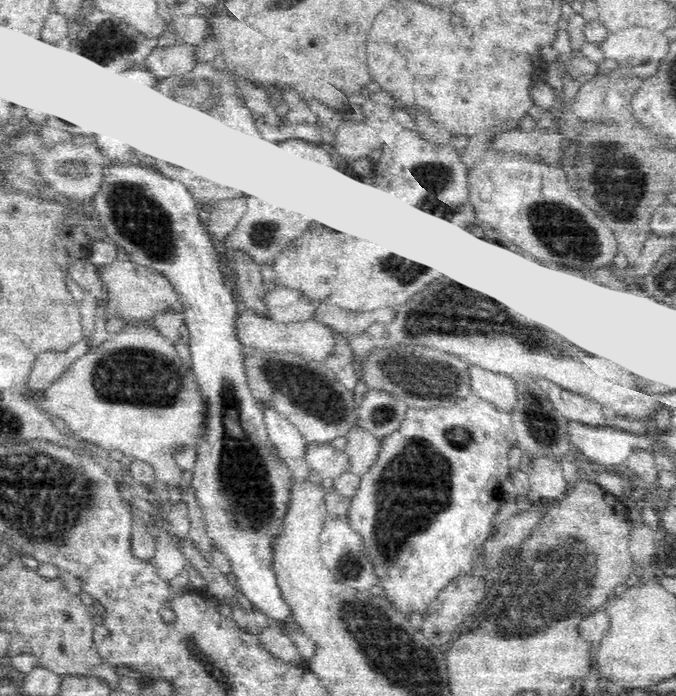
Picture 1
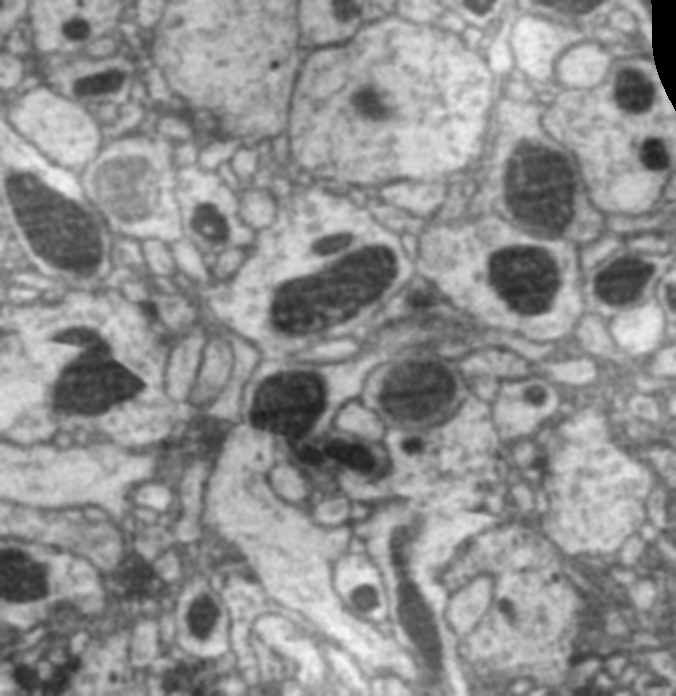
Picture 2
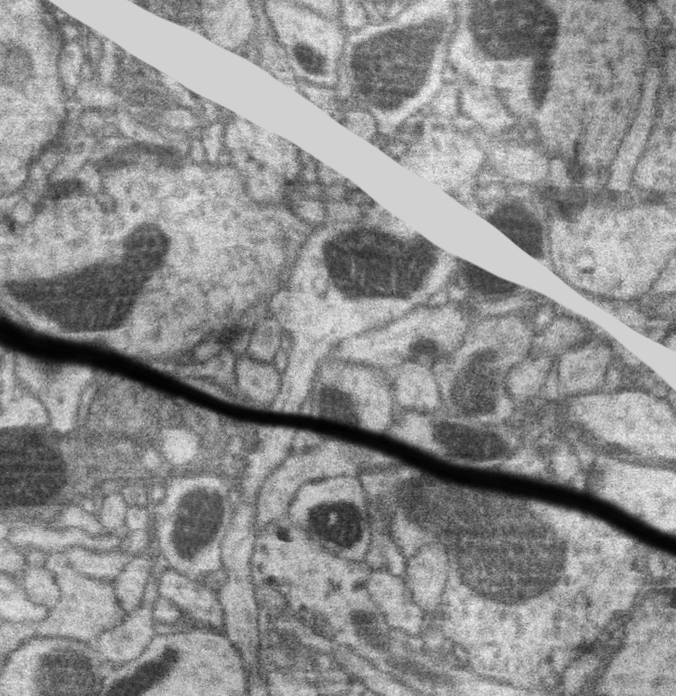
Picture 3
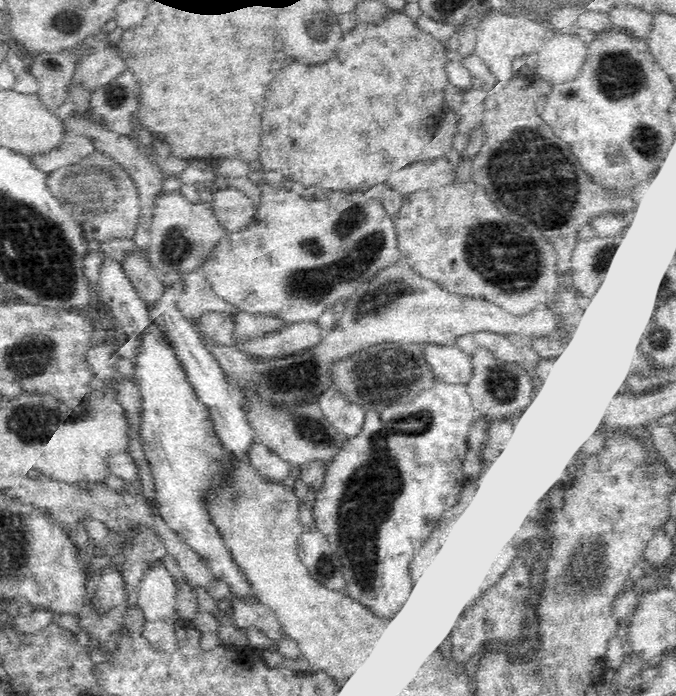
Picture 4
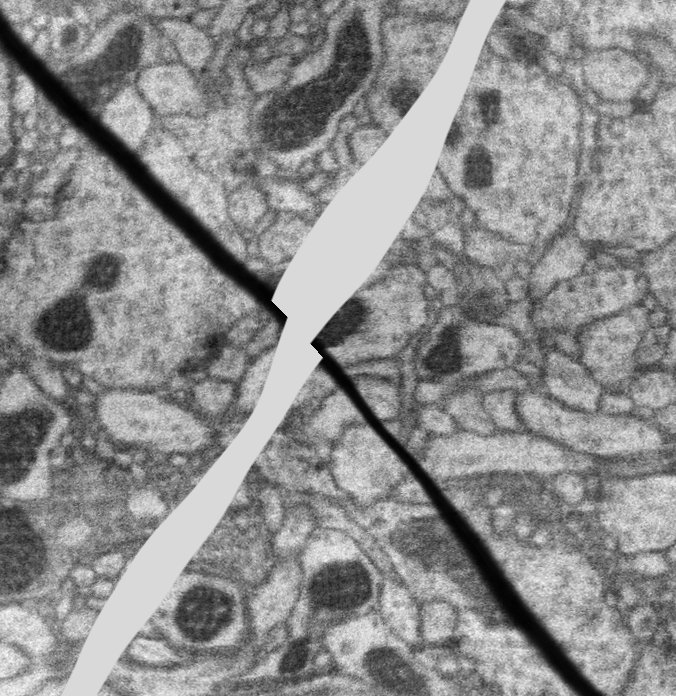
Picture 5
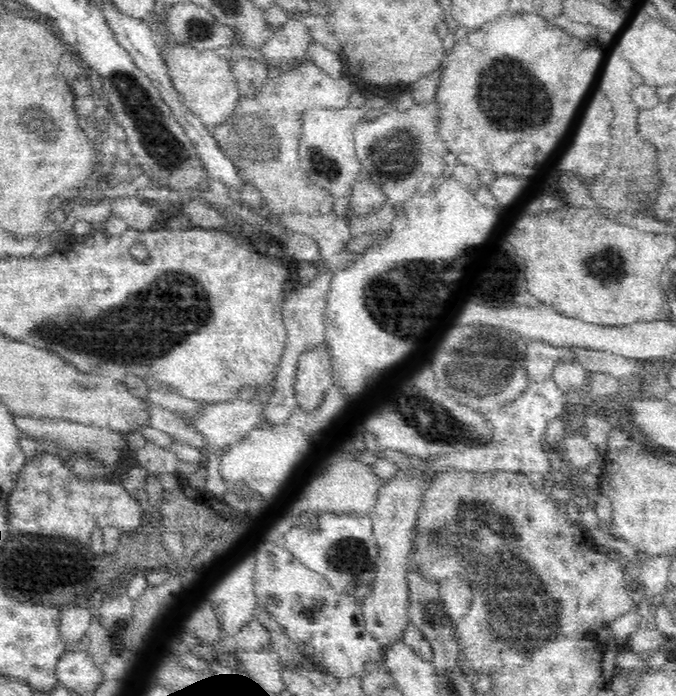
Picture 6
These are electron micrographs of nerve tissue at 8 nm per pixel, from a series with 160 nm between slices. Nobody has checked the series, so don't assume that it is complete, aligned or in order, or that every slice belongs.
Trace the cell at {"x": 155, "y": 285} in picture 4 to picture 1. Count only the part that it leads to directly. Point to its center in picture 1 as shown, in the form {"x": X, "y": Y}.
{"x": 249, "y": 285}

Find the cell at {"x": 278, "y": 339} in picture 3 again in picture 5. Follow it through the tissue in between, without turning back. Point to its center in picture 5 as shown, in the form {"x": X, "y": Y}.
{"x": 230, "y": 364}

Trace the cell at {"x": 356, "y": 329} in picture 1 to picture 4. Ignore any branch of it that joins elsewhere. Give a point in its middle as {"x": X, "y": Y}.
{"x": 247, "y": 324}

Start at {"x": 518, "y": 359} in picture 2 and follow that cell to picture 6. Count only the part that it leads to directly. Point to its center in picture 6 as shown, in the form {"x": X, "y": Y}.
{"x": 541, "y": 356}

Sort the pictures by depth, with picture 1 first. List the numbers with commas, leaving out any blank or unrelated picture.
1, 4, 2, 6, 3, 5

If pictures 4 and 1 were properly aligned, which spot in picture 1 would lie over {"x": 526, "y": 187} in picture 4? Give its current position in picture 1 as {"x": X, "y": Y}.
{"x": 603, "y": 181}

